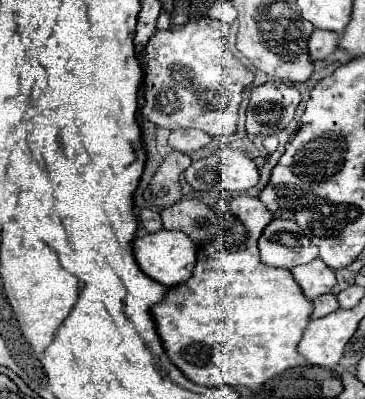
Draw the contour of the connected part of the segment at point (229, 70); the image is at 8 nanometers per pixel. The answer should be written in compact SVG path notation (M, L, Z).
M194 19L182 27L172 27L168 31L156 31L146 49L144 49L144 107L142 117L150 123L164 127L164 129L180 129L180 127L194 127L210 137L218 135L232 135L236 131L238 119L238 105L242 101L242 91L252 83L252 71L236 59L228 49L228 29L230 25L216 21L216 19Z

